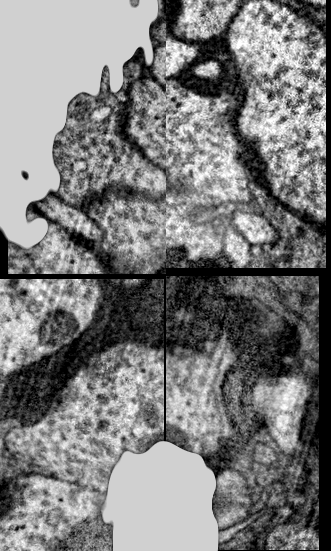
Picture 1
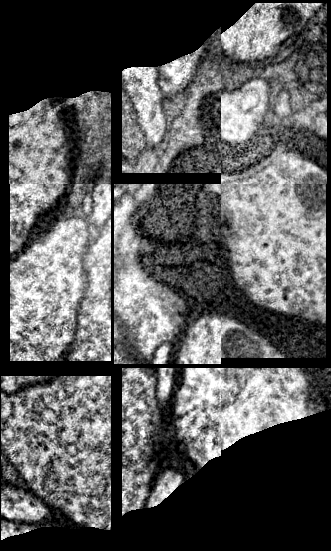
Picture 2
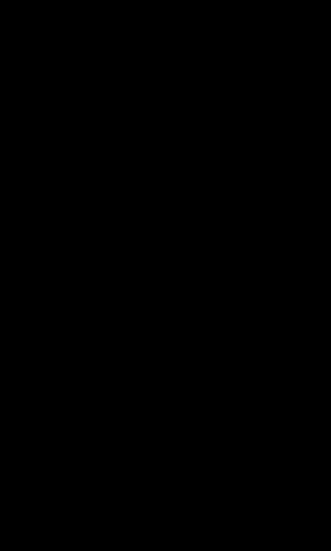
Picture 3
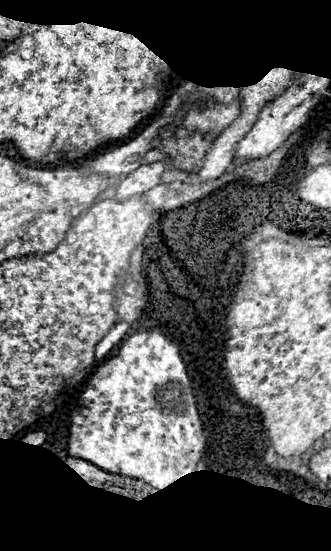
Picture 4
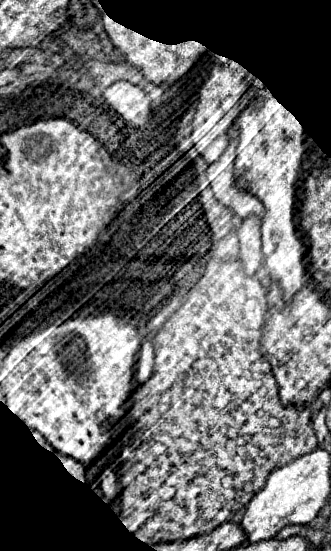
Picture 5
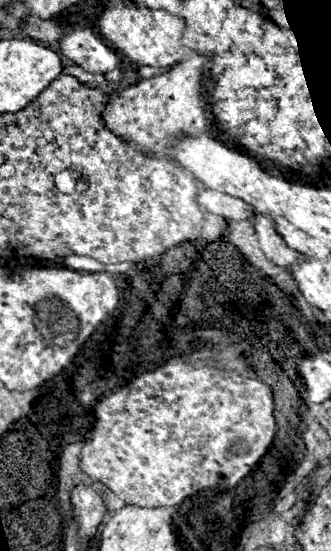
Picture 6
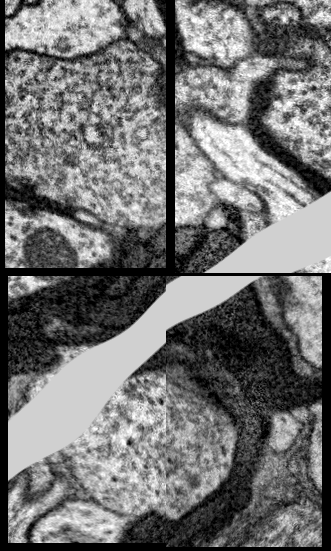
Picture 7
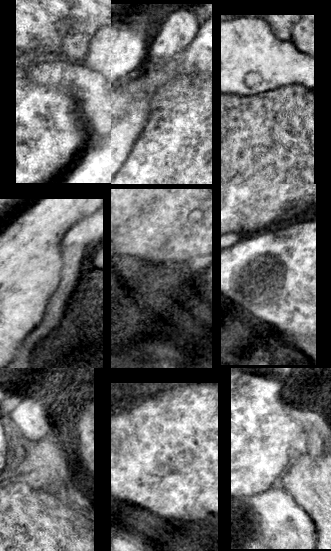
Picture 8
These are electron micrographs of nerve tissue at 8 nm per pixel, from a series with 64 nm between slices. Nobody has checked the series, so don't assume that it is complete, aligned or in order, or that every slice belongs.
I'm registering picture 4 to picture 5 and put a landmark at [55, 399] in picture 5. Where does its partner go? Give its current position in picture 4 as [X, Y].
[140, 441]

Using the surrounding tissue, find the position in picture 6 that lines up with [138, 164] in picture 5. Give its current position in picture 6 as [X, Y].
[261, 343]

